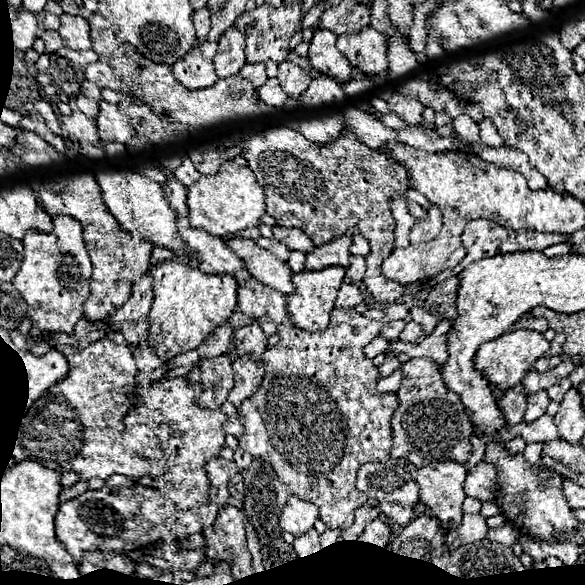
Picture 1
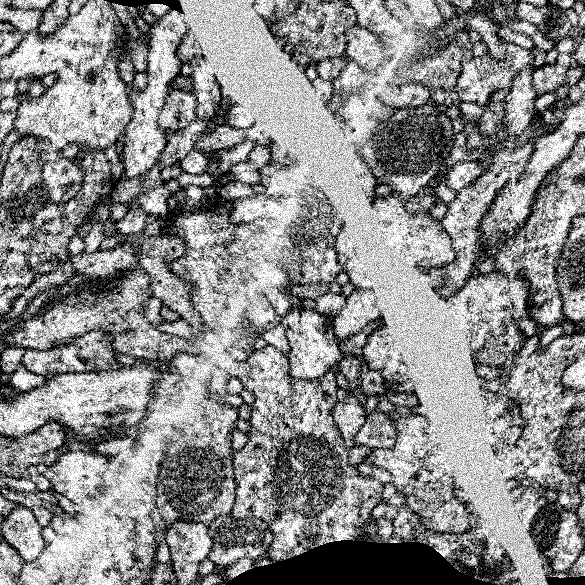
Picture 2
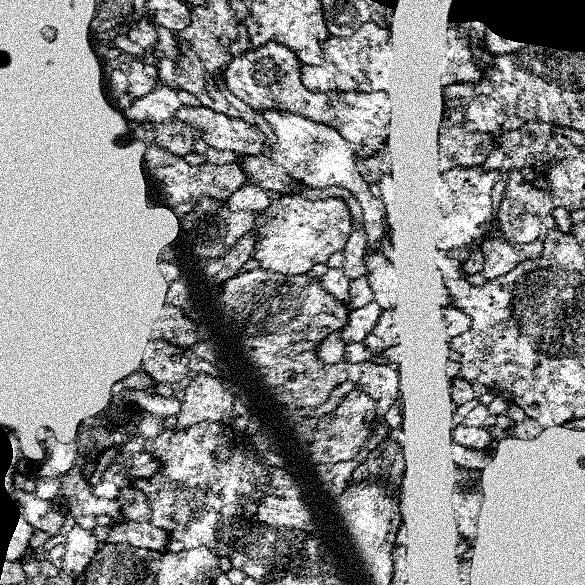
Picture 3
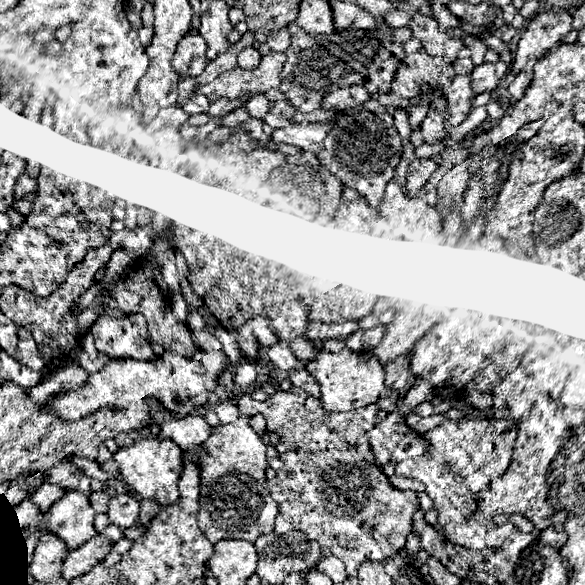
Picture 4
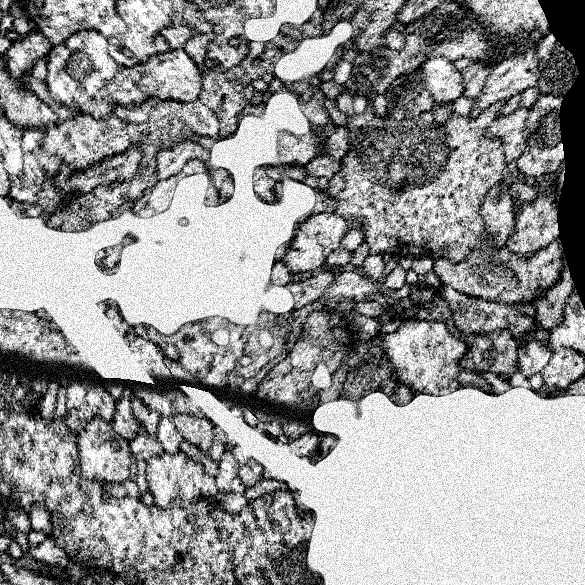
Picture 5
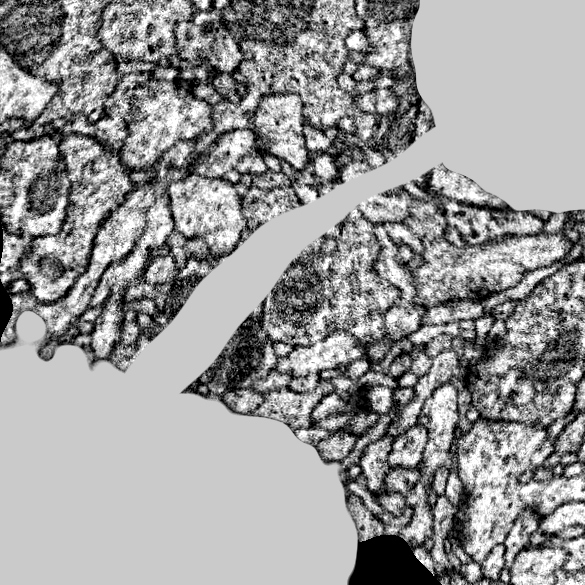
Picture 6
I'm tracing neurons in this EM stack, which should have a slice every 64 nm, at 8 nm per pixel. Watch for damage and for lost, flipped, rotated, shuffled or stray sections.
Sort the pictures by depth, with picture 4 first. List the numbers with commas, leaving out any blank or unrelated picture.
4, 2, 6, 1, 3, 5

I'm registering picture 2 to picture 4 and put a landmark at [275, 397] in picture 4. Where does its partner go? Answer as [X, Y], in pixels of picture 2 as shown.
[252, 353]

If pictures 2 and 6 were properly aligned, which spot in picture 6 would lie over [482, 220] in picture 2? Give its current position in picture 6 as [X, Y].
[139, 227]

